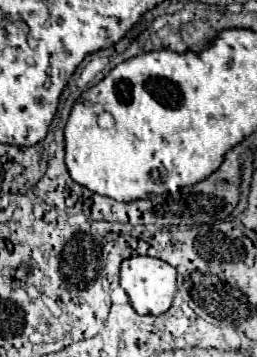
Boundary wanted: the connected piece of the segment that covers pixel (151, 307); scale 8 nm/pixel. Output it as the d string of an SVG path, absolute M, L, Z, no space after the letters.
M134 256L122 262L120 268L120 286L130 296L130 302L138 314L158 316L172 306L176 294L176 270L160 258L150 256Z

